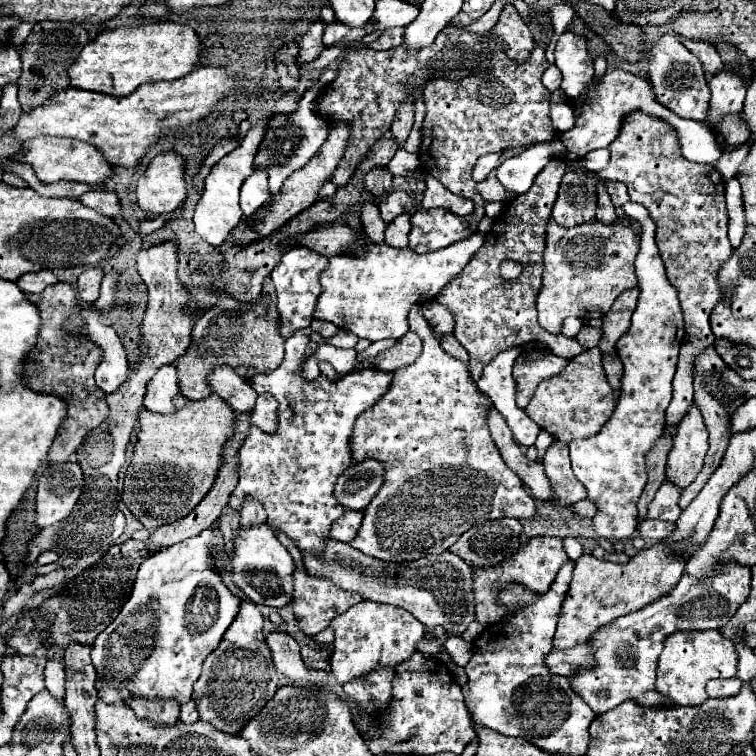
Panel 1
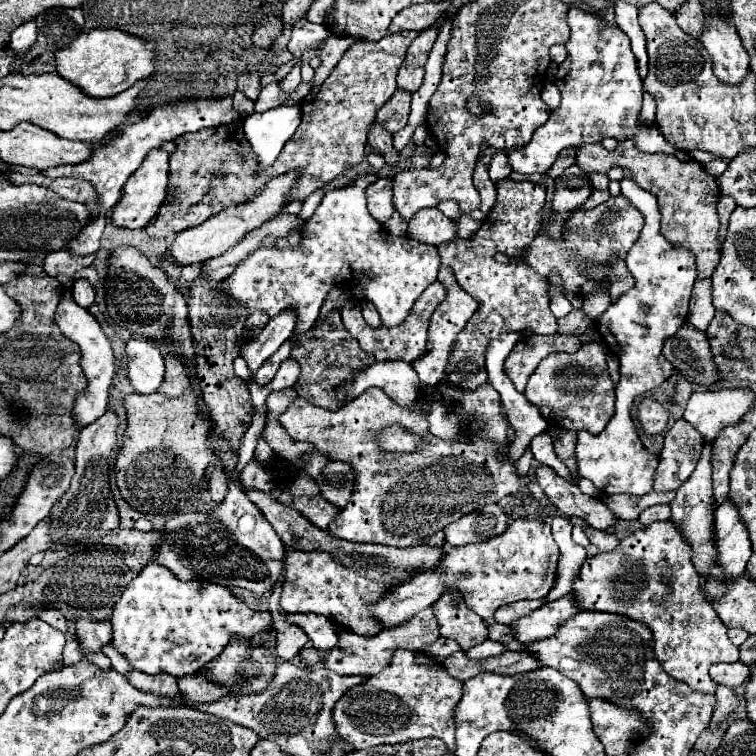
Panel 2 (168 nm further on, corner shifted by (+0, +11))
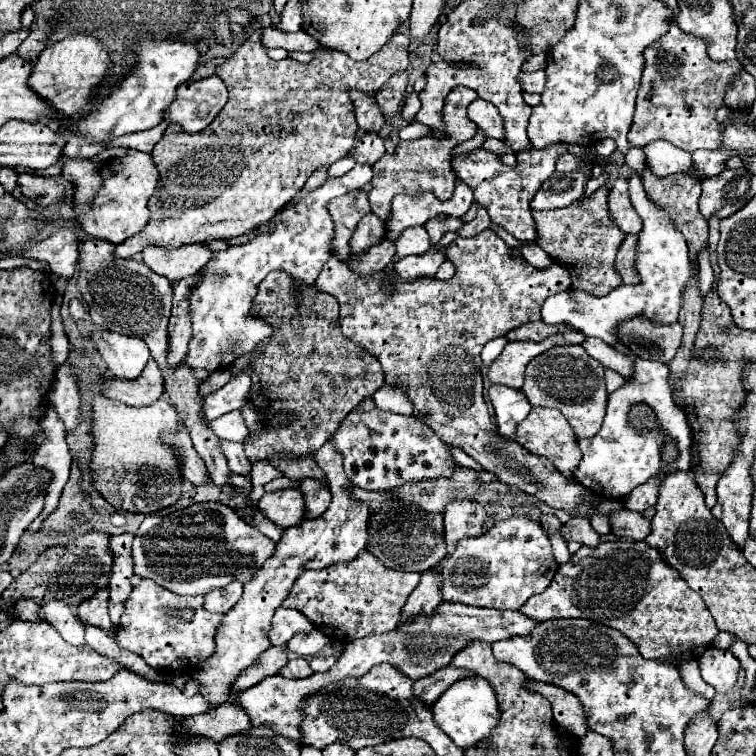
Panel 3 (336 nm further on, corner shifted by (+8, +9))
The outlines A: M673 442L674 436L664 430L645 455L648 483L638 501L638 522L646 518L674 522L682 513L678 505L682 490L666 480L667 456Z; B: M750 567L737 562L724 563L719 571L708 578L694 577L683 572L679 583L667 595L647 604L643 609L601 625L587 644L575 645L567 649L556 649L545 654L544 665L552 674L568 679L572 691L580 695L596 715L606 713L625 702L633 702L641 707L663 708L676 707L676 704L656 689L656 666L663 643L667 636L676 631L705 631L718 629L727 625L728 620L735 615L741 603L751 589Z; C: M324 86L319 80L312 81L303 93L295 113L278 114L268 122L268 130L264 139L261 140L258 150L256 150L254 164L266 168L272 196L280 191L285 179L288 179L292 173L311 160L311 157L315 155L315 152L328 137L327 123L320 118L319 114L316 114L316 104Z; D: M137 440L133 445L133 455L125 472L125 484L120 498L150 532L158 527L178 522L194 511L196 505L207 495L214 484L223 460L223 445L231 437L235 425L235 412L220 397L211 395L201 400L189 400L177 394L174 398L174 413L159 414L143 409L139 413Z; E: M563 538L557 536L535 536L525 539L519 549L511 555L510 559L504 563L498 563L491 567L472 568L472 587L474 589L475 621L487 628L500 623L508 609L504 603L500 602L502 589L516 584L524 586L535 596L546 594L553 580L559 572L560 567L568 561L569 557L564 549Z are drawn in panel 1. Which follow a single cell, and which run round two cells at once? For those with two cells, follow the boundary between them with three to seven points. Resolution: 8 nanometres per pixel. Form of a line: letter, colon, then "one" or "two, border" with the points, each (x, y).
A: two, border (665, 479), (648, 503), (646, 517)
B: two, border (587, 644), (589, 653), (593, 658), (592, 665), (583, 667), (565, 677)
C: one
D: one
E: one

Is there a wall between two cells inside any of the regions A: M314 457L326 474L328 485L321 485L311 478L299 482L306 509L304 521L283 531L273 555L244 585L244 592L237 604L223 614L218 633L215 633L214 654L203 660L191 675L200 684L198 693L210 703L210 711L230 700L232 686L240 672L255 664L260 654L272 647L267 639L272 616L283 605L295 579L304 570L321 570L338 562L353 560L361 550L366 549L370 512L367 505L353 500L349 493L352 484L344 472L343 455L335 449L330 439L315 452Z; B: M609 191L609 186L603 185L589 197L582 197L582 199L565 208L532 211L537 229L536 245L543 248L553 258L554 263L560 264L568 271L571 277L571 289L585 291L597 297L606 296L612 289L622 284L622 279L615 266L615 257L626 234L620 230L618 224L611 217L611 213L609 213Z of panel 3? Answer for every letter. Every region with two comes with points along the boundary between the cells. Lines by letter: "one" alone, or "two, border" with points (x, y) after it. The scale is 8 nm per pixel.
A: two, border (328, 485), (331, 498), (325, 511), (317, 517), (304, 519)
B: one

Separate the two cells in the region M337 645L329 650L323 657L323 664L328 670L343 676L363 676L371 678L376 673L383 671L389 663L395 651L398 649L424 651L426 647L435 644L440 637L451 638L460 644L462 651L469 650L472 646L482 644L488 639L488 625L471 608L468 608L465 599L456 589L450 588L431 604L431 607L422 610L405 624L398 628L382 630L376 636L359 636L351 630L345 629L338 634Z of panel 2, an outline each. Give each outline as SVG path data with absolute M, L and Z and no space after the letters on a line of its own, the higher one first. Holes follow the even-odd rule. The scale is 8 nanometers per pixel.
M450 588L444 591L444 594L431 604L430 609L434 612L437 623L440 628L440 637L451 638L460 644L462 651L469 650L472 646L482 644L488 639L488 625L471 608L468 608L465 599L456 589Z
M428 607L412 616L411 620L401 624L398 628L382 630L376 636L369 638L359 636L359 634L348 629L343 630L338 636L337 645L328 651L326 657L323 657L322 663L328 670L336 672L336 674L363 676L366 679L387 668L394 652L398 649L424 651L426 647L435 644L436 640L440 640L440 628L434 612Z

